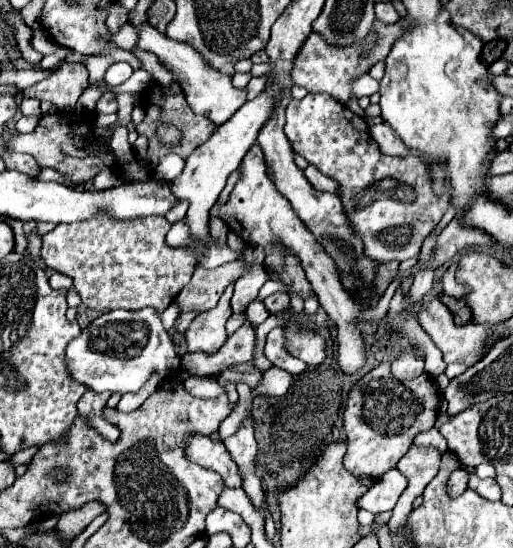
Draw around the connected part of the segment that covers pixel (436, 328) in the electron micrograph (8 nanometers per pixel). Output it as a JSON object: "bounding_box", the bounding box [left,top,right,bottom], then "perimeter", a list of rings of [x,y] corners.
{"bounding_box":[419,299,489,367],"perimeter":[[[433,299],[425,307],[421,307],[419,315],[421,315],[419,317],[421,327],[433,339],[433,343],[441,349],[445,363],[465,363],[467,367],[471,367],[485,355],[485,351],[481,351],[481,347],[485,347],[485,343],[489,341],[489,327],[477,325],[477,323],[467,323],[463,327],[457,327],[453,323],[453,315],[449,313],[449,309],[439,299]]]}

